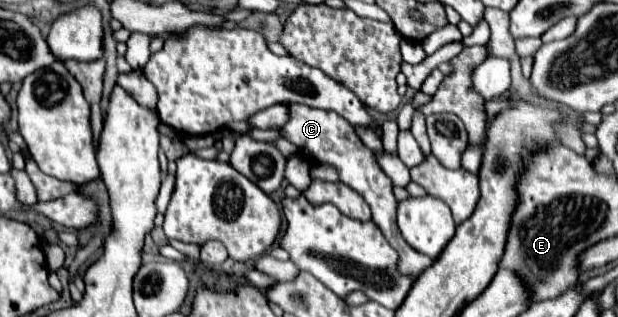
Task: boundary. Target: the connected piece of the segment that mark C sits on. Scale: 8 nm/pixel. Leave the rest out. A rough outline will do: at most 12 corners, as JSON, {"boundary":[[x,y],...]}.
{"boundary":[[291,103],[285,139],[303,157],[337,167],[341,183],[371,207],[417,277],[433,259],[413,251],[397,227],[391,179],[347,119]]}

